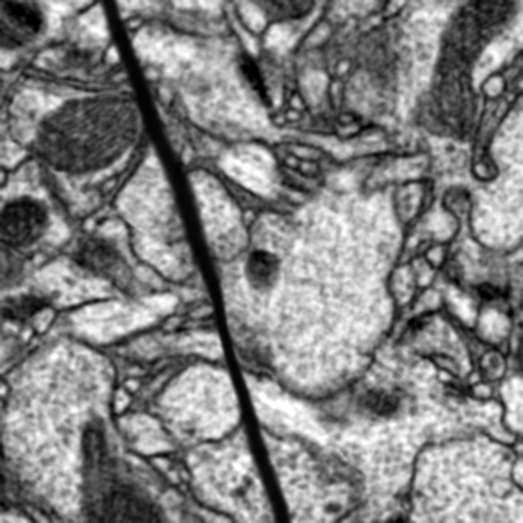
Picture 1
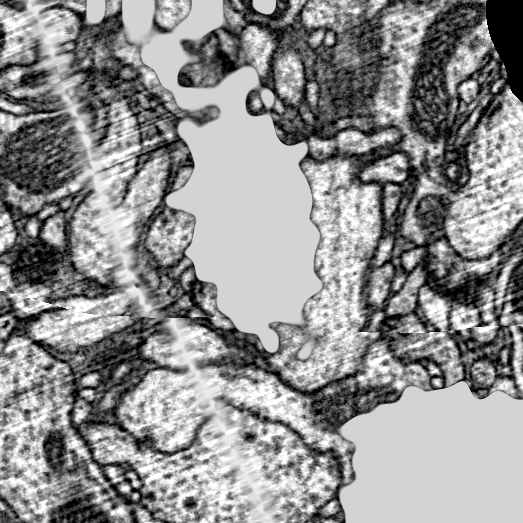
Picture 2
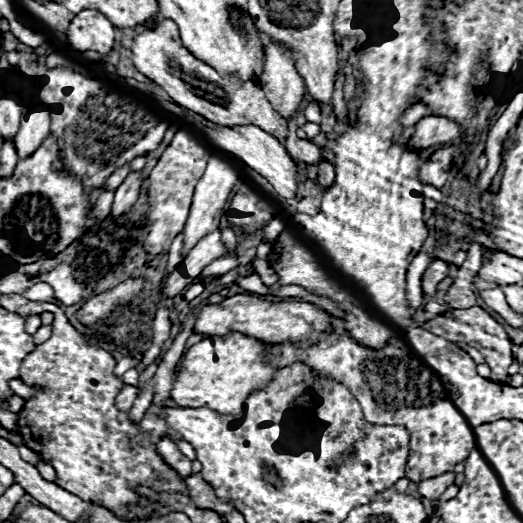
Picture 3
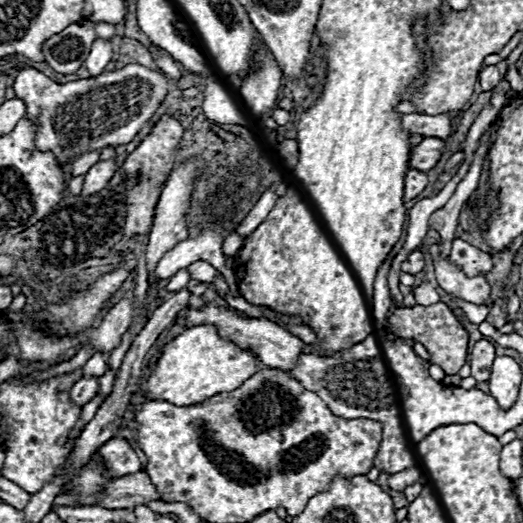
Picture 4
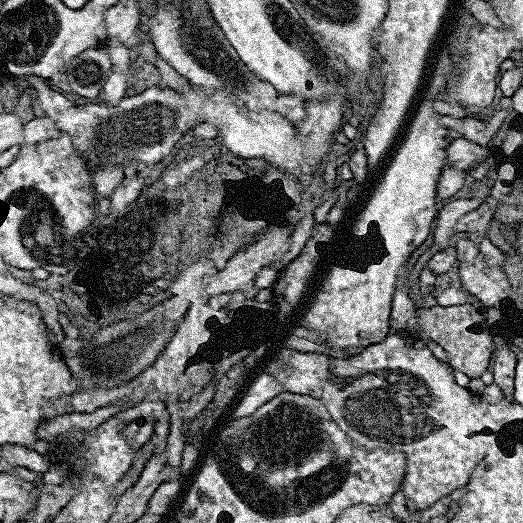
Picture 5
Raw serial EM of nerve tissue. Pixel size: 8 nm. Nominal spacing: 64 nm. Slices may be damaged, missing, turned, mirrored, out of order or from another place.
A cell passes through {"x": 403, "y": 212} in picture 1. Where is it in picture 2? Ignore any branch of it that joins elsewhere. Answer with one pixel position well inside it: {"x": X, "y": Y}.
{"x": 391, "y": 194}

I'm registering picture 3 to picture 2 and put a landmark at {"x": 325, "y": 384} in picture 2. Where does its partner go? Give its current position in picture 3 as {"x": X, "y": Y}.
{"x": 386, "y": 349}

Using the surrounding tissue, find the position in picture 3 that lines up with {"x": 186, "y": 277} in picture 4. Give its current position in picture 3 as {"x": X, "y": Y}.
{"x": 215, "y": 276}

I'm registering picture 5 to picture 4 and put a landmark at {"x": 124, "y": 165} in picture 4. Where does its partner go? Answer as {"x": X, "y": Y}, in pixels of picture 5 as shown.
{"x": 148, "y": 192}

